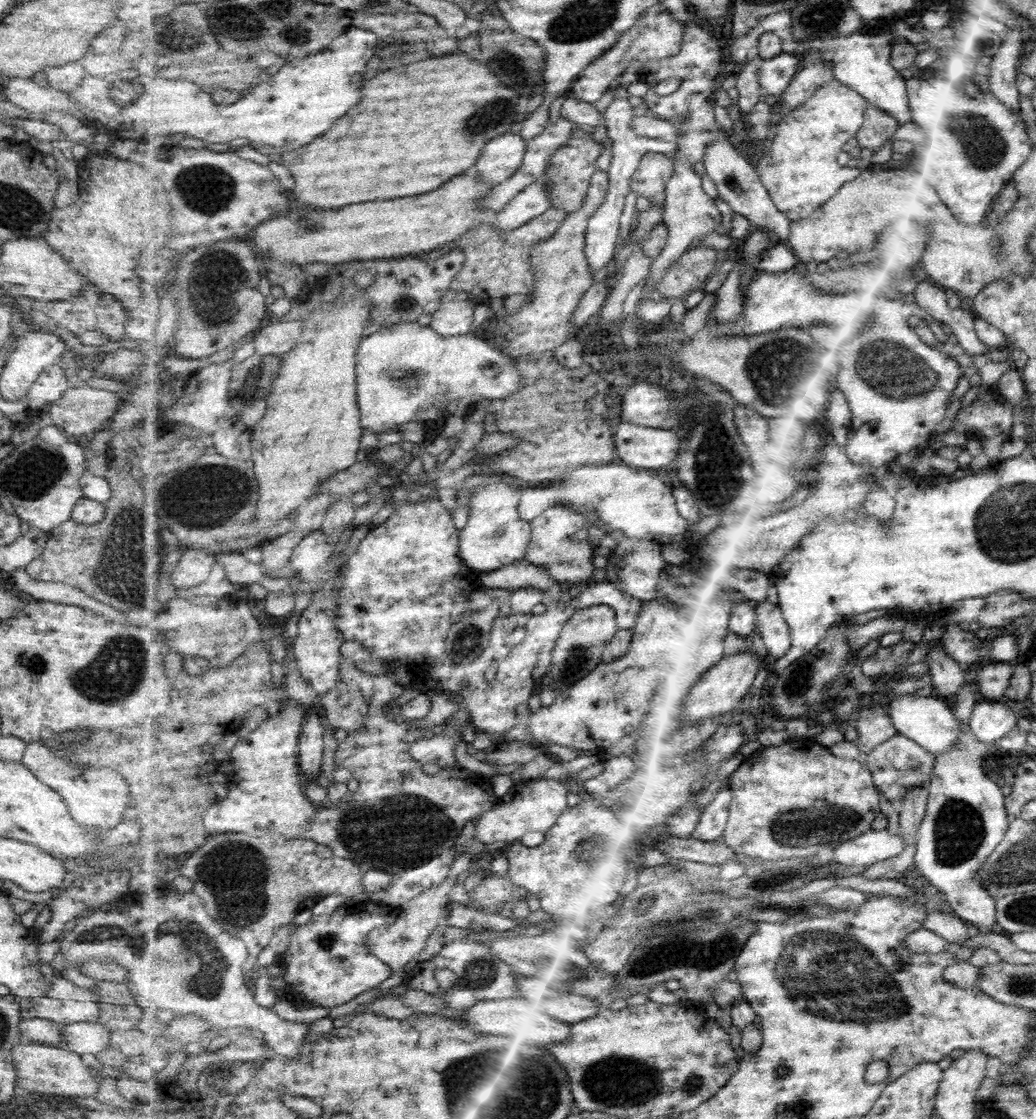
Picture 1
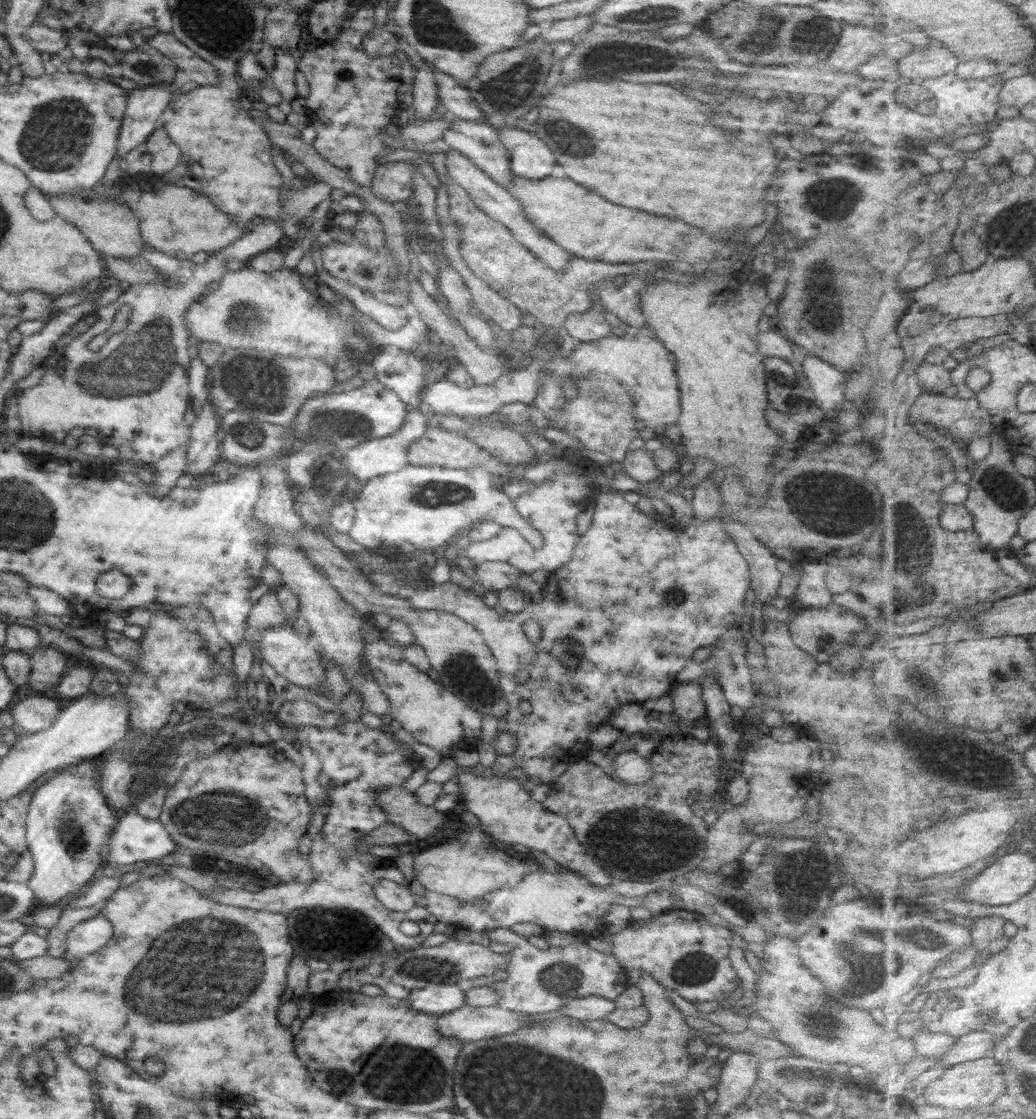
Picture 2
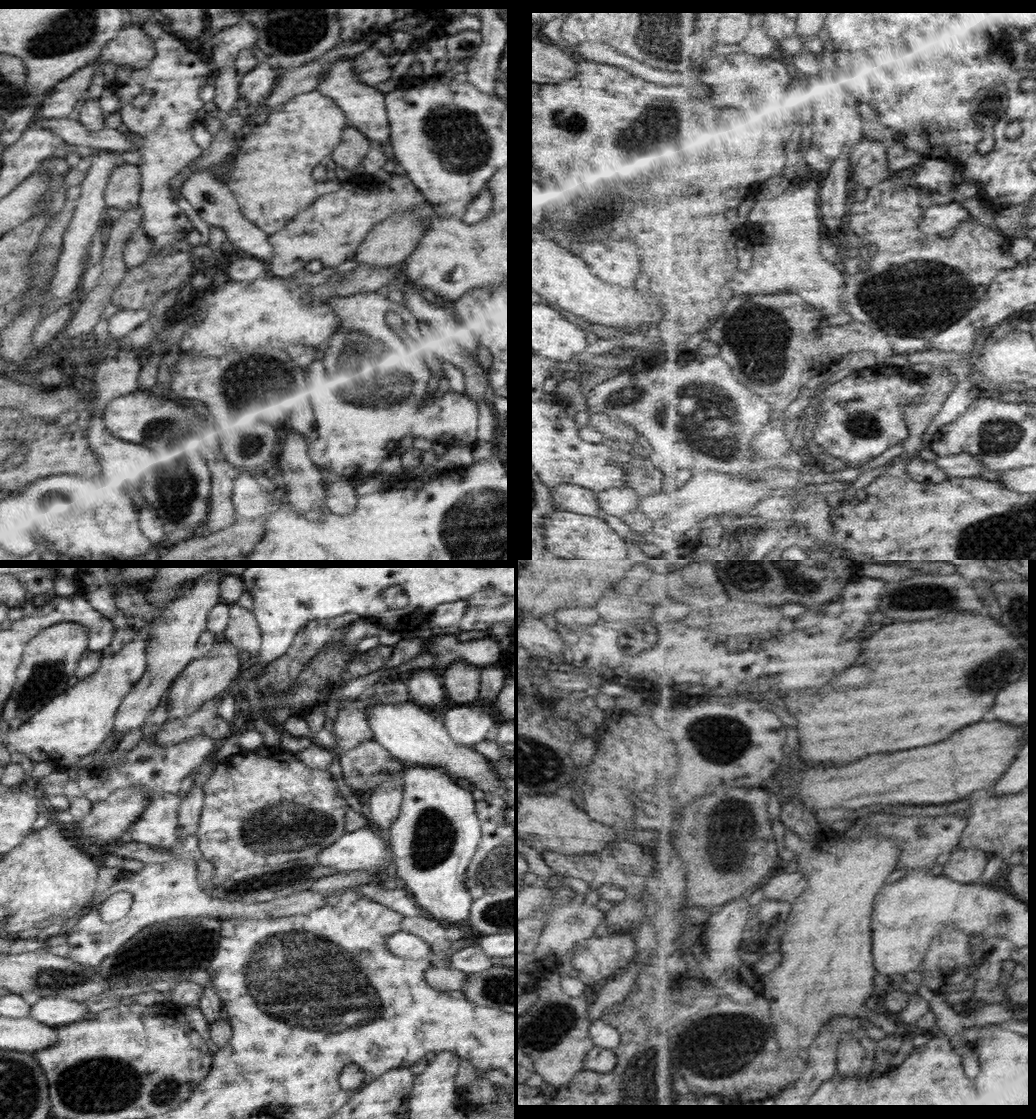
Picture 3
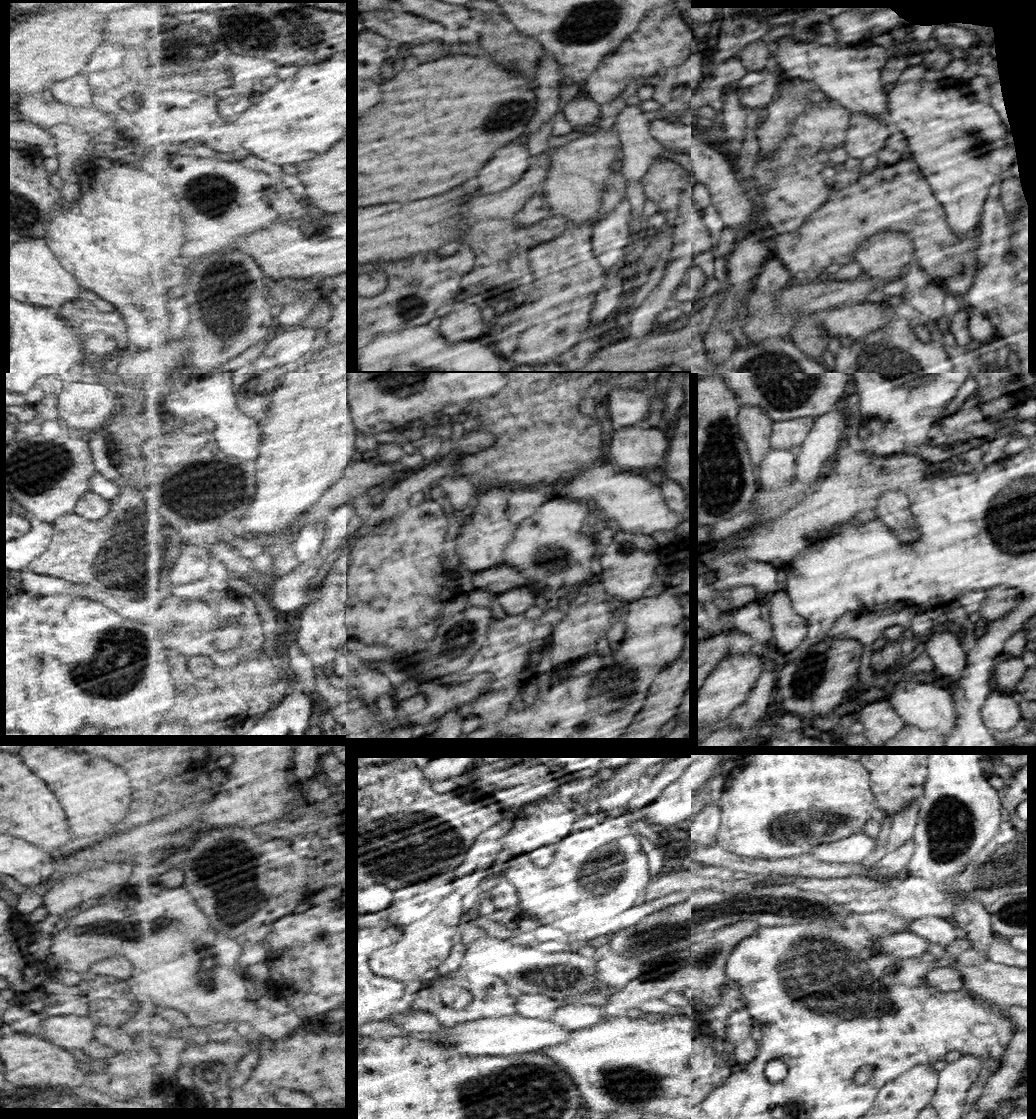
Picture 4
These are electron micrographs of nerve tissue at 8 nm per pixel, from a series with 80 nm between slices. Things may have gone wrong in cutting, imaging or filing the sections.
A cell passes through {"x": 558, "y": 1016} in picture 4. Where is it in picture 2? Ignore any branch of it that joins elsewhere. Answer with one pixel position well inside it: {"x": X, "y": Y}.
{"x": 435, "y": 1000}

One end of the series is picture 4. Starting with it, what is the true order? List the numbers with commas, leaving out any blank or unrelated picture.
4, 1, 3, 2

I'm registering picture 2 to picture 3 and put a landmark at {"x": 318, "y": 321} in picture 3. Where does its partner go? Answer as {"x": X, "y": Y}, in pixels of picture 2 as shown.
{"x": 195, "y": 315}

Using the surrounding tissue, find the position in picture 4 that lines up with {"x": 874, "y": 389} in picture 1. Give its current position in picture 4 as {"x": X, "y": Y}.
{"x": 884, "y": 382}

